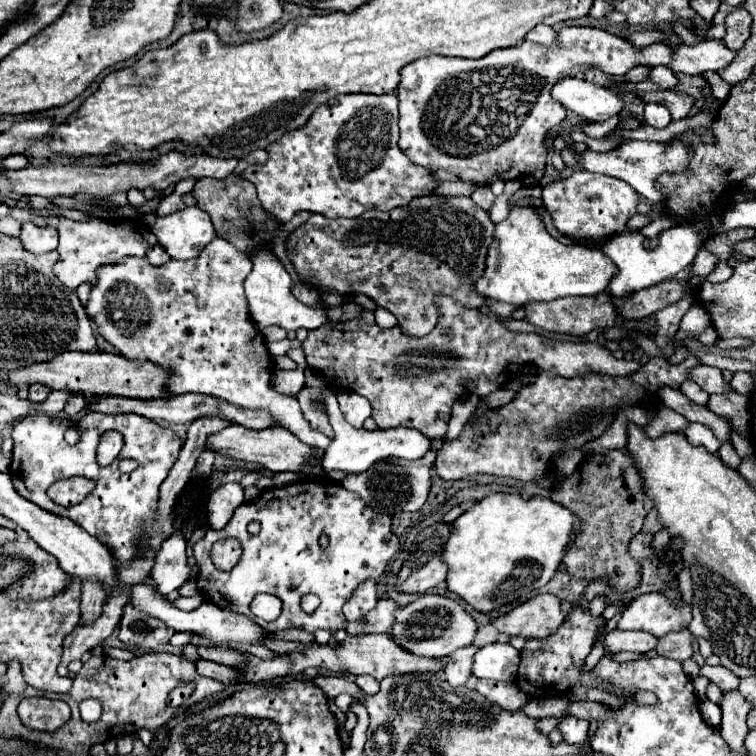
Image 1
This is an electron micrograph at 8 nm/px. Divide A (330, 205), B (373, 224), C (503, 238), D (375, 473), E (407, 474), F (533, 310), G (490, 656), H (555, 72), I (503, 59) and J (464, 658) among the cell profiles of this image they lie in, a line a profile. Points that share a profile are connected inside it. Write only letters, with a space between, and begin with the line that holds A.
A
B
C
D E
F
G
H I
J

